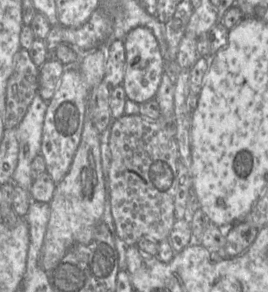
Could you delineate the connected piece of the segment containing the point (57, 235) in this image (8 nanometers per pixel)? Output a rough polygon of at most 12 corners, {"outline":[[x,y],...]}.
{"outline":[[85,112],[56,184],[40,255],[51,270],[88,244],[105,204],[100,133]]}

